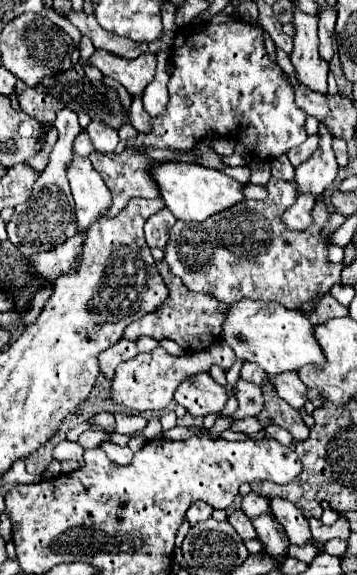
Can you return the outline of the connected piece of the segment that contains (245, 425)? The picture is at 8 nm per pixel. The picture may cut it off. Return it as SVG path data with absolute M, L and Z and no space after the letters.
M244 418L244 420L236 420L236 424L232 426L234 432L248 432L248 434L258 434L262 432L262 426L258 424L256 418Z

